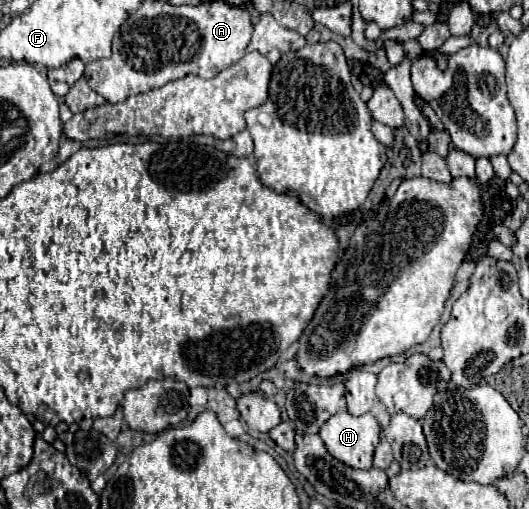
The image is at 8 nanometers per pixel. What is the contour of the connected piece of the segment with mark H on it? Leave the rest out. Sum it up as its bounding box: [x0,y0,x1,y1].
[320,411,380,469]

